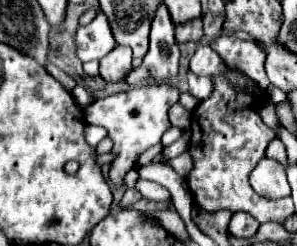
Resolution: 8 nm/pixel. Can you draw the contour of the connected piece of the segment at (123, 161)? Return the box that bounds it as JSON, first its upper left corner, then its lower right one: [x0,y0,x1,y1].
[86,84,178,186]

